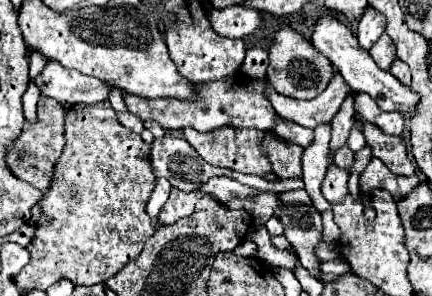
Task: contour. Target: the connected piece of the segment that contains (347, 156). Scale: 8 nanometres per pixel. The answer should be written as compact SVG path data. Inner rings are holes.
M346 145L340 148L340 150L336 151L336 154L334 156L334 163L341 167L348 169L348 171L351 169L352 164L354 161L354 153L350 150L350 148Z

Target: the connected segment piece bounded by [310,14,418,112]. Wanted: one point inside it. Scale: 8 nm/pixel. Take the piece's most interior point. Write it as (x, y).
(330, 37)

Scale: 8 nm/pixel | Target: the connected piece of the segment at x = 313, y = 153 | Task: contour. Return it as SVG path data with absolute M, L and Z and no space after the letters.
M326 122L326 124L320 124L316 126L316 138L314 138L314 144L310 148L304 150L302 154L302 170L304 170L304 188L306 192L310 194L312 198L312 204L316 210L324 212L324 210L330 210L332 204L322 196L322 180L326 176L326 168L328 168L328 142L330 142L330 130L332 126Z

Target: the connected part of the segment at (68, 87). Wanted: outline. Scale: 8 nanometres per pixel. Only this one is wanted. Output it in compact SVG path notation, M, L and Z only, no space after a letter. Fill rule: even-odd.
M48 60L44 70L34 78L42 96L56 102L96 104L108 98L108 88L98 78L90 78L78 70L68 70L56 60Z

